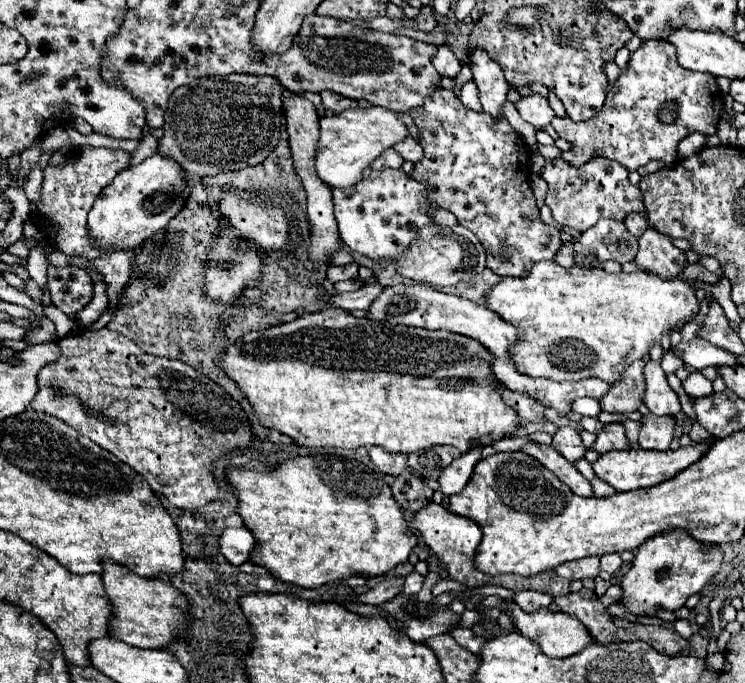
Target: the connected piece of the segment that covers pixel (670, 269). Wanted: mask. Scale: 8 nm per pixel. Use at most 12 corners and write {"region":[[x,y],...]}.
{"region":[[648,228],[636,264],[660,278],[676,276],[686,256],[668,236]]}

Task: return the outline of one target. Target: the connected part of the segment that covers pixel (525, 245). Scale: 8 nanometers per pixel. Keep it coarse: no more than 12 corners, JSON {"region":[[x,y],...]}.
{"region":[[438,88],[410,110],[414,180],[524,276],[554,260],[528,146]]}

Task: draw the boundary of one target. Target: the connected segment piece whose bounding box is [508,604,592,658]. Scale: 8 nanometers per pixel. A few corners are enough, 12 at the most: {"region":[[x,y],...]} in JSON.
{"region":[[516,604],[508,614],[522,636],[552,658],[592,642],[584,624],[546,608],[534,614]]}

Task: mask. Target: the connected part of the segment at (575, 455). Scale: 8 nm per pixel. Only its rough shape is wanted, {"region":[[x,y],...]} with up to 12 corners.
{"region":[[562,426],[552,446],[570,462],[584,456],[580,434]]}

